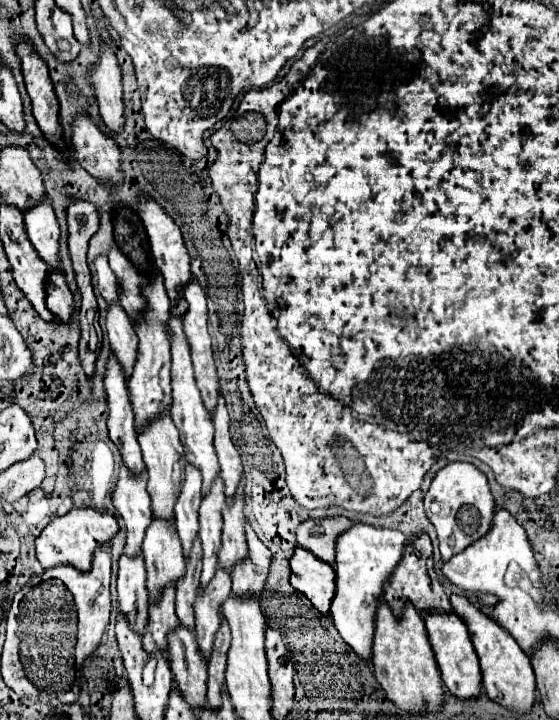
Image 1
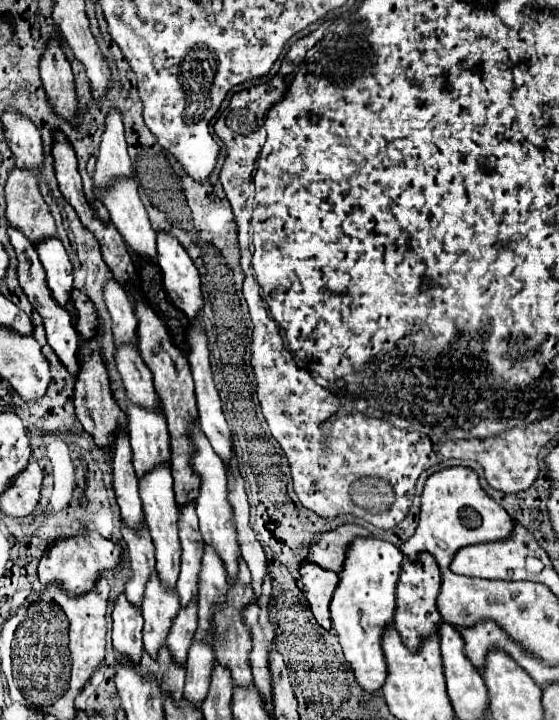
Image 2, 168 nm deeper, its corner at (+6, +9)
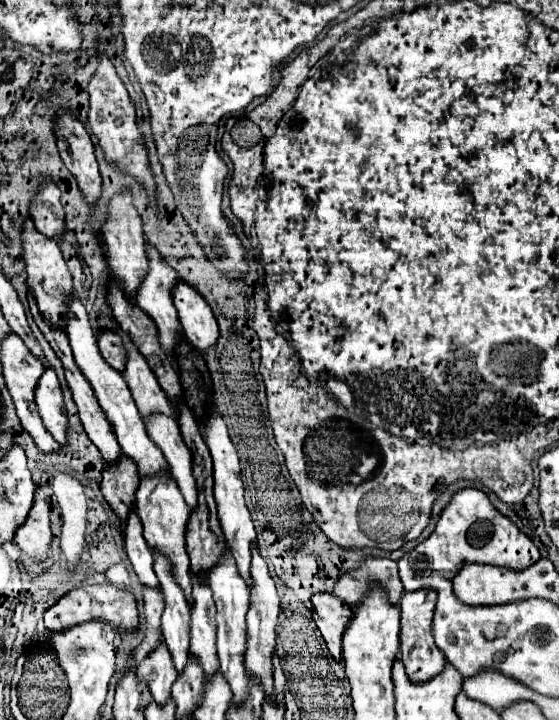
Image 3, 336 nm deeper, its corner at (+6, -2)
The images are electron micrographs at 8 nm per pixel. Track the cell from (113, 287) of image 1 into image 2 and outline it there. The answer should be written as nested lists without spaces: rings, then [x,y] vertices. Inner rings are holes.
[[[110,279],[104,287],[104,297],[114,321],[114,343],[120,345],[122,341],[130,341],[130,345],[134,345],[134,329],[138,329],[138,319],[134,319],[134,305],[130,305],[126,291],[114,279]]]

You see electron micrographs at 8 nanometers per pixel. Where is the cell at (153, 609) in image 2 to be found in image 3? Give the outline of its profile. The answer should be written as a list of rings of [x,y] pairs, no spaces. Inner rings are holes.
[[[160,638],[158,648],[154,648],[140,664],[138,664],[138,676],[150,684],[152,698],[158,704],[164,704],[170,696],[170,684],[174,684],[174,676],[178,676],[172,656],[168,652],[168,646],[164,638]]]

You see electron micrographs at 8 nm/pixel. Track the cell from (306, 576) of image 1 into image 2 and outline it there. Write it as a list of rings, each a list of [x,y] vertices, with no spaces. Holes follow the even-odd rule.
[[[304,561],[300,567],[300,581],[298,589],[308,597],[310,609],[316,617],[316,621],[324,629],[332,629],[332,619],[330,619],[330,599],[334,595],[334,589],[338,587],[338,575],[332,571],[326,571],[314,563]]]

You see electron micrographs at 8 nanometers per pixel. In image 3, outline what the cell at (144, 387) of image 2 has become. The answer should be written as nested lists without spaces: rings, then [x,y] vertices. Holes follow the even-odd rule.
[[[150,414],[144,418],[150,440],[162,450],[174,480],[178,480],[178,488],[182,488],[182,496],[190,508],[196,504],[196,488],[194,476],[190,472],[190,450],[184,446],[184,440],[178,432],[178,424],[174,424],[172,416],[166,414]]]

